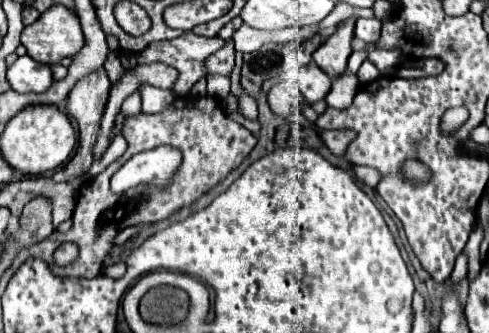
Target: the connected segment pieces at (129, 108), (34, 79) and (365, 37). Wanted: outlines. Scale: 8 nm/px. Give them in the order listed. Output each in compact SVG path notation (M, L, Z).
M134 92L130 98L126 98L124 104L122 104L122 112L124 112L124 116L128 118L128 116L134 116L134 114L140 114L140 112L142 112L142 110L140 110L140 102L142 102L140 92Z
M28 54L6 70L6 80L14 92L46 92L52 84L50 66L32 60Z
M358 18L356 20L356 38L362 40L362 42L378 42L380 38L380 30L382 30L382 22L372 18Z

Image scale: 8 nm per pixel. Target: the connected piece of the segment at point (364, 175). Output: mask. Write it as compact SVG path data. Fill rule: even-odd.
M356 166L356 168L354 168L354 172L356 172L356 176L358 176L364 184L368 184L370 188L376 188L378 180L382 178L382 176L380 176L380 172L376 172L374 168L366 168L366 166Z

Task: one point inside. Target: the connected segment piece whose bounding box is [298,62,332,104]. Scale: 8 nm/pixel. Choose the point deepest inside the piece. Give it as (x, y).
(318, 86)

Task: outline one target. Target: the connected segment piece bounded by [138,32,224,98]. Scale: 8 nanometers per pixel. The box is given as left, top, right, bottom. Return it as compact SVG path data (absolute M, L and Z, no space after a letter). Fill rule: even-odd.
M186 32L184 36L174 40L160 40L160 42L148 44L138 54L138 64L164 62L174 66L180 72L180 76L173 91L178 97L184 98L192 86L206 76L206 58L222 46L224 46L224 40L218 36L204 38L192 32Z

